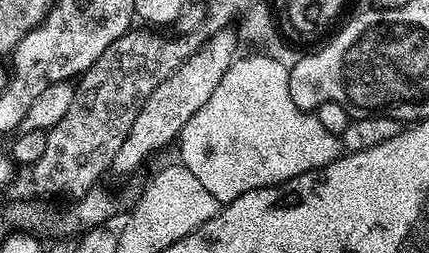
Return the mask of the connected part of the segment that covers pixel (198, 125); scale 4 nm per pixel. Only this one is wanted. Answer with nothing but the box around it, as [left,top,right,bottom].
[179,53,343,205]

